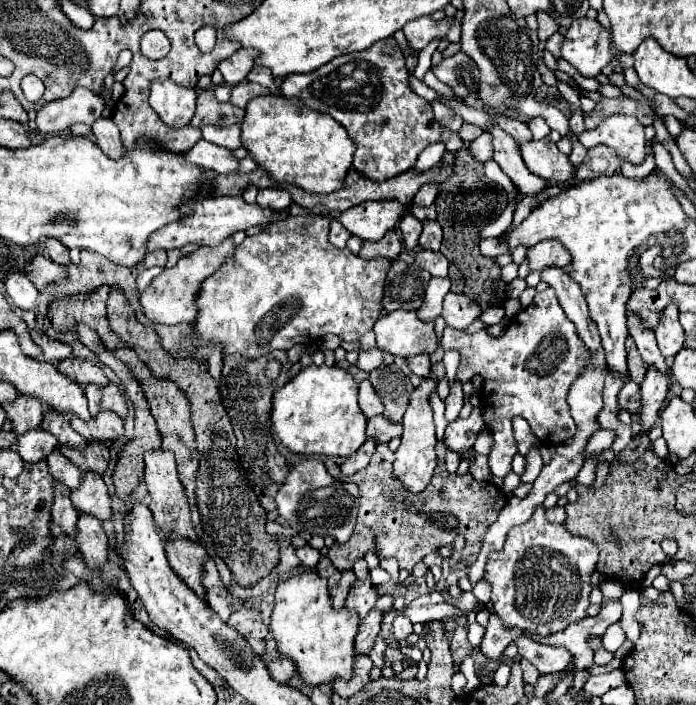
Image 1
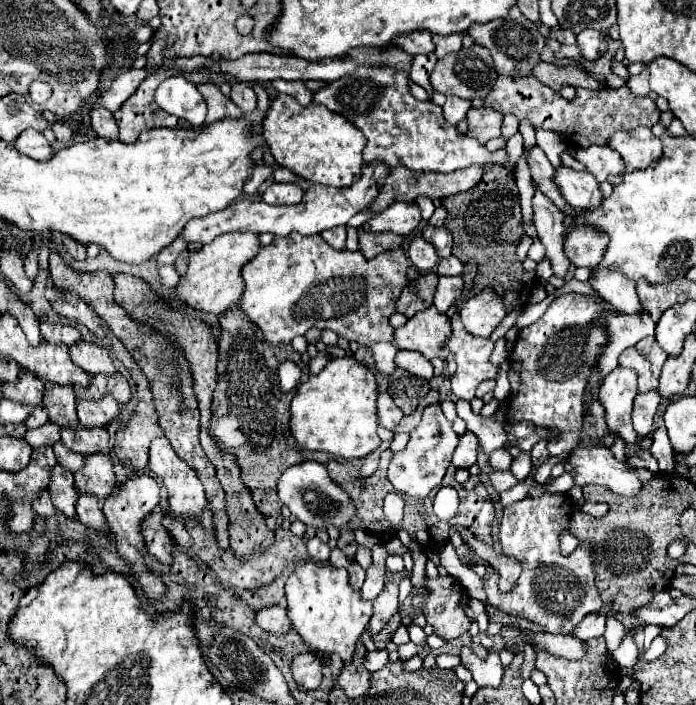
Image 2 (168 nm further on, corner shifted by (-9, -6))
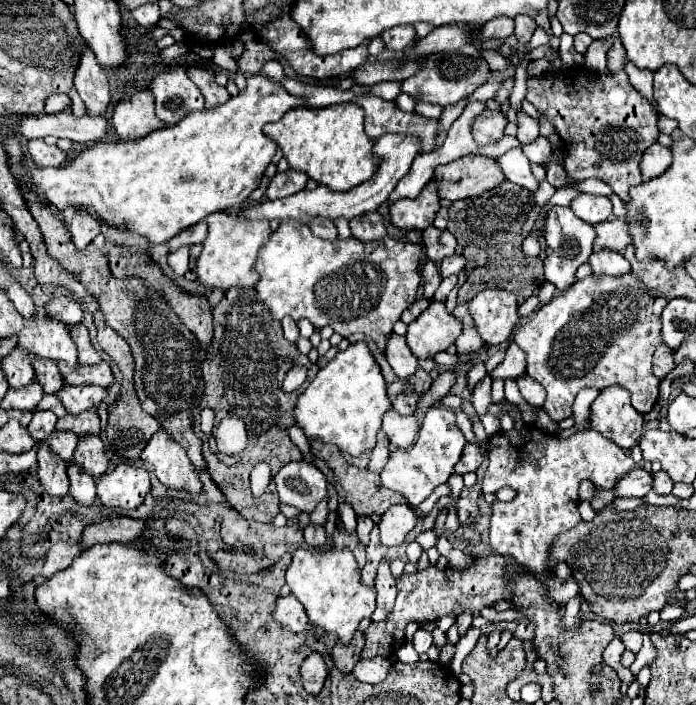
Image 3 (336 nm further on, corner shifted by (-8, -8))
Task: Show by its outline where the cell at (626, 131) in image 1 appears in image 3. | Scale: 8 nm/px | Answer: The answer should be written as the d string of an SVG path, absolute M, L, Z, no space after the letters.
M660 143L650 145L642 157L644 181L654 179L656 175L662 175L662 171L666 171L666 167L670 167L670 159L672 159L672 155L670 155L668 147L664 147Z

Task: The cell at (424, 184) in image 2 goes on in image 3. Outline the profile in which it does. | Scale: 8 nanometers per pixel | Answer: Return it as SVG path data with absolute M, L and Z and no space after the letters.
M466 155L452 163L436 167L440 197L450 201L482 195L506 181L496 159L484 155Z

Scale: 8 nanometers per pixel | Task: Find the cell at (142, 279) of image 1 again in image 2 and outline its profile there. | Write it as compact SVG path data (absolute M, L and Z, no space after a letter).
M165 265L165 267L159 269L159 283L161 285L175 287L177 285L177 279L179 279L179 275L177 275L177 271L175 271L173 265Z

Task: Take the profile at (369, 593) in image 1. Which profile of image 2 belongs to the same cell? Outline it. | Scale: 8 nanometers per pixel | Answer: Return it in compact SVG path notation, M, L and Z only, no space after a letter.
M375 545L371 549L373 555L373 563L367 569L367 579L361 587L361 597L363 601L375 601L375 597L379 597L379 593L383 591L385 585L385 559L387 559L387 549L383 545Z

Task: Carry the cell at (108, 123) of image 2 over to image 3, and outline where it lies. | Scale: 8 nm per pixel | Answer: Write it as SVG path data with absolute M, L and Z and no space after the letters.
M82 43L84 53L80 55L78 69L74 73L74 87L78 89L86 111L90 115L102 115L110 103L108 73L96 63L92 49Z

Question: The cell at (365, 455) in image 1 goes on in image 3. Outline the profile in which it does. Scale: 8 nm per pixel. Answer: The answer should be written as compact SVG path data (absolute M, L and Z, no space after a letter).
M380 431L378 433L378 443L376 443L376 447L372 449L372 455L370 455L370 463L368 463L368 469L370 471L376 471L376 473L382 471L382 467L386 465L388 457L390 457L388 445L390 445L390 441L386 439L386 433Z

